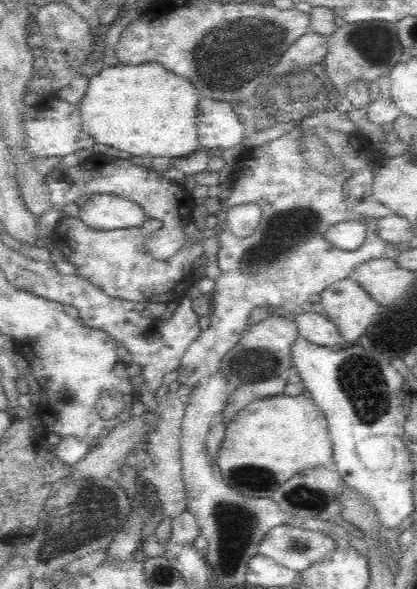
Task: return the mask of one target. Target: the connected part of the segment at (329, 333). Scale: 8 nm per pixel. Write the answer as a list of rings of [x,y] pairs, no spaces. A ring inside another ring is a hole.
[[[310,311],[302,315],[294,315],[293,318],[297,325],[297,335],[307,339],[310,343],[332,347],[342,341],[336,324],[332,323],[324,313],[318,315]]]

